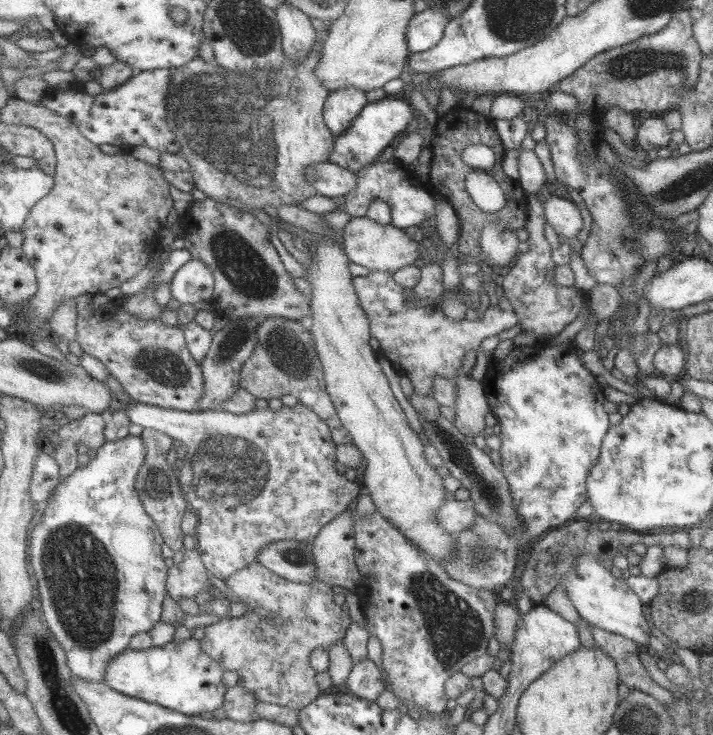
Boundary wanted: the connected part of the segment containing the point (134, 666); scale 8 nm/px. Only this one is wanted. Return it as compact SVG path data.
M189 638L180 643L154 644L145 650L127 649L111 661L105 683L127 696L195 716L223 708L228 691L223 682L225 671L203 650L201 640Z

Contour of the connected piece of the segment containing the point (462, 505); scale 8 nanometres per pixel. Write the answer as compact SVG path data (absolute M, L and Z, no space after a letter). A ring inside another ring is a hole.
M446 498L437 511L436 521L446 533L453 536L471 528L475 515L469 502Z

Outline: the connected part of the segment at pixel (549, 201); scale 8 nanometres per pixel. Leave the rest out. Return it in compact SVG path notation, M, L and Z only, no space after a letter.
M546 194L546 201L543 205L546 223L559 236L573 238L581 230L581 216L577 207L564 194Z

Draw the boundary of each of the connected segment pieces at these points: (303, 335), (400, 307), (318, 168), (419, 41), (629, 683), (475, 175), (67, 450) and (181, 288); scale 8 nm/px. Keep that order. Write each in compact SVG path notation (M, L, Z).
M267 317L259 326L259 346L242 370L241 387L257 399L280 399L292 395L298 402L311 407L321 418L326 419L338 445L355 444L354 438L342 423L337 407L327 391L323 362L319 358L314 334L301 321L282 317Z
M370 271L366 276L355 277L354 285L358 302L370 320L370 336L379 343L386 360L395 368L398 366L401 375L409 379L413 393L423 397L431 395L431 383L436 377L452 379L461 374L461 363L467 351L477 352L483 340L518 323L508 300L501 296L497 305L487 308L481 321L451 320L429 305L407 305L417 299L417 295L411 289L411 295L405 297L404 287L399 286L388 272Z
M330 160L311 165L307 176L308 181L315 186L319 194L334 200L343 199L356 187L356 172Z
M427 8L413 13L405 27L405 44L409 53L418 53L435 46L447 24L448 14L440 8Z
M587 623L594 646L602 650L615 663L618 680L630 690L638 690L648 694L663 704L676 704L673 693L657 685L643 669L638 653L643 650L628 638L612 632L601 630Z
M474 169L464 175L465 191L483 214L502 209L506 200L499 183L486 171Z
M87 412L81 418L74 418L58 433L60 444L55 447L53 458L57 460L62 472L62 480L70 477L79 468L77 443L98 451L106 440L108 416Z
M193 259L184 264L170 283L171 297L180 304L211 305L215 294L214 271L205 262Z

